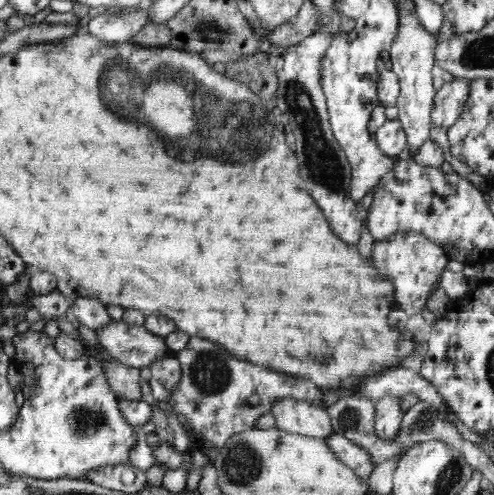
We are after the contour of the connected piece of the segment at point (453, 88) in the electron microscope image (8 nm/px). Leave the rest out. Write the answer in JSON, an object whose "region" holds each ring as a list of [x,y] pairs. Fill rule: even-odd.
{"region":[[[454,79],[446,82],[435,93],[435,100],[430,114],[431,127],[448,129],[460,117],[469,94],[469,80]]]}

